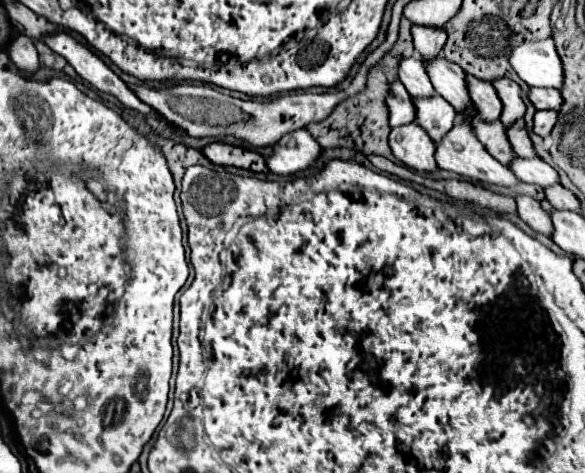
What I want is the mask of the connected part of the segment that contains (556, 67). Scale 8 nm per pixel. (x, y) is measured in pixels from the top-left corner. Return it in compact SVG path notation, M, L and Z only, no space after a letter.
M552 38L516 46L510 54L510 64L516 70L516 74L530 86L564 86L564 64Z

